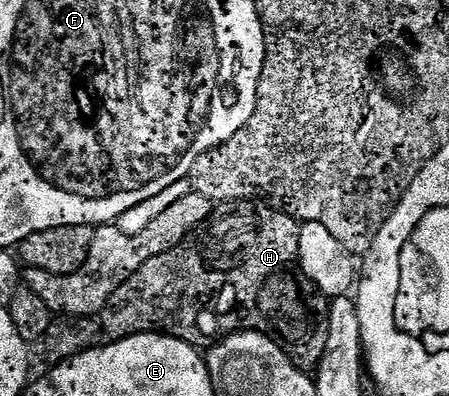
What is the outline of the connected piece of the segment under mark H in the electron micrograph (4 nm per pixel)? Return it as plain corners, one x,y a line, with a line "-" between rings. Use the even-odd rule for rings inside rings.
257,198
231,200
214,207
213,213
189,237
183,242
179,242
179,246
175,246
171,250
167,250
163,254
143,262
143,266
139,266
139,270
135,270
135,274
131,274
131,278
127,278
127,282
123,282
123,286
119,286
119,290
115,290
115,294
111,294
107,306
99,314
99,321
104,335
110,341
114,341
138,336
144,332
160,332
162,336
174,336
180,340
186,340
191,345
202,346
201,344
206,343
205,345
208,345
218,338
232,336
235,332
263,332
266,336
273,337
281,345
281,349
289,355
289,359
301,371
312,373
317,365
320,364
323,354
327,350
330,301
313,285
311,278
307,278
307,274
303,274
301,259
299,258
300,233
301,224
294,220
292,216
282,212
280,208
274,208
272,204
262,202

